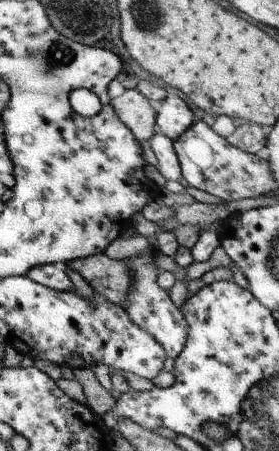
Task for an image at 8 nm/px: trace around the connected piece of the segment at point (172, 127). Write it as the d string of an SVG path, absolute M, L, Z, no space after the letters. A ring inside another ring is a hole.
M170 95L156 105L155 131L172 141L178 139L195 120L188 105L176 95Z

